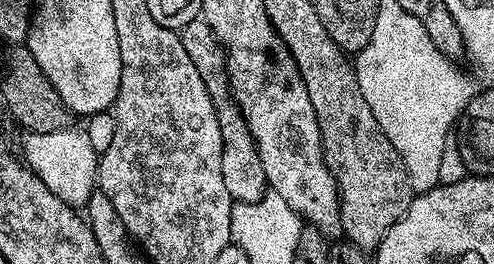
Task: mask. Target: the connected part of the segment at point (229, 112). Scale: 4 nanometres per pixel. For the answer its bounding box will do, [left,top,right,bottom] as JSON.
[180,19,267,202]

